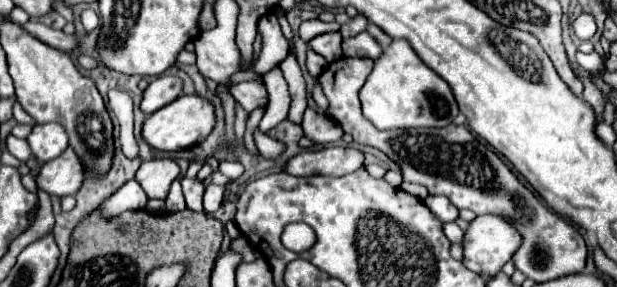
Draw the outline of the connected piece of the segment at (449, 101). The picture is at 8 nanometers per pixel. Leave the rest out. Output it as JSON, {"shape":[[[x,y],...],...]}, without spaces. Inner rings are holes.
{"shape":[[[406,40],[392,44],[374,62],[374,68],[360,90],[362,114],[380,130],[394,128],[442,128],[458,116],[458,104],[450,86],[430,70]]]}

